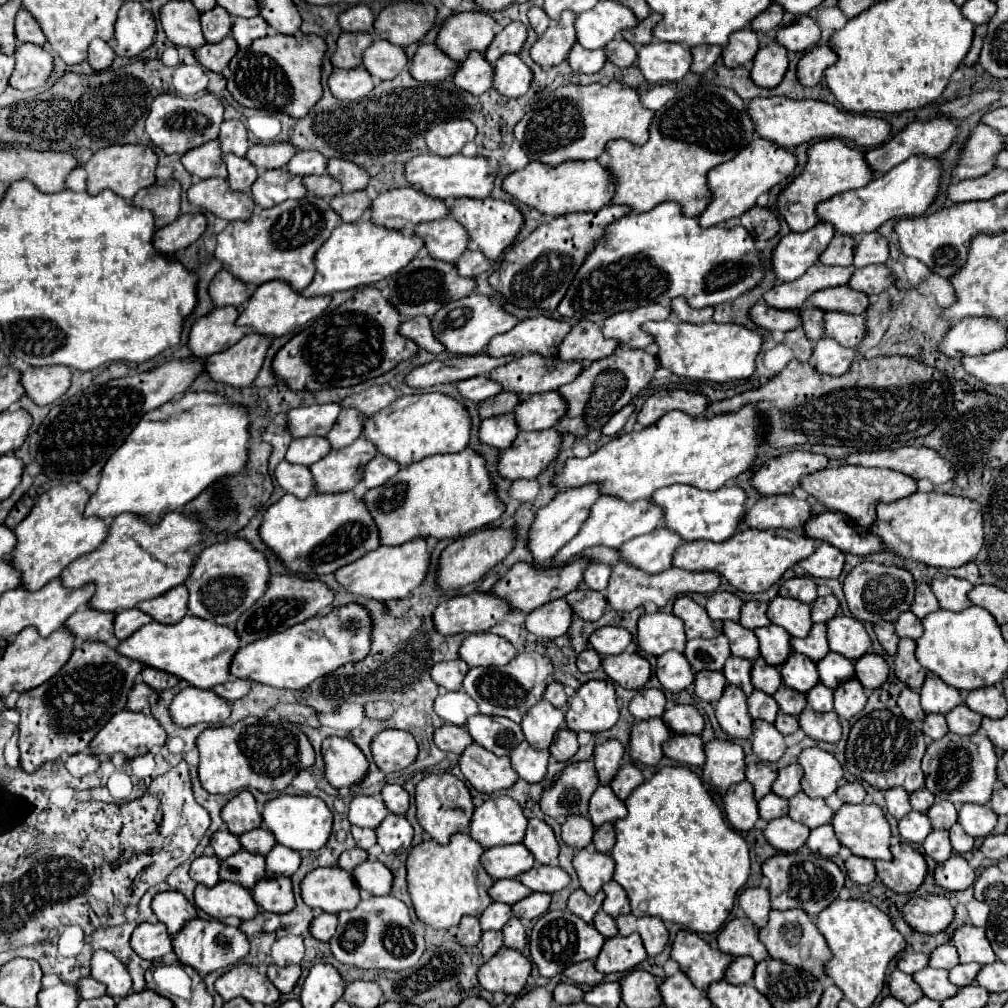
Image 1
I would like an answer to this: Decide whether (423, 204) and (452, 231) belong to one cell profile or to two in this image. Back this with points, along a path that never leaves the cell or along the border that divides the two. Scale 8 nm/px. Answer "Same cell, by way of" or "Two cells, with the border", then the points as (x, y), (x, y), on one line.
Two cells, with the border (413, 233), (413, 229), (415, 229), (415, 227), (418, 224), (423, 224), (424, 222), (433, 222), (434, 220), (441, 220), (449, 217)

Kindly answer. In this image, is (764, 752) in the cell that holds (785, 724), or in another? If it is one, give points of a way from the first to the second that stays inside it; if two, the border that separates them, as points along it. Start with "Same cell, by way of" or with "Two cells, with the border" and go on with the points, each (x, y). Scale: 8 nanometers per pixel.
Two cells, with the border (774, 723), (776, 730), (780, 732), (780, 734), (783, 734), (785, 736)

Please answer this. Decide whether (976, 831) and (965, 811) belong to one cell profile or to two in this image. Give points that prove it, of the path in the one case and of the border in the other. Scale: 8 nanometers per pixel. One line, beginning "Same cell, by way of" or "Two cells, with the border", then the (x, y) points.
Same cell, by way of (966, 821)

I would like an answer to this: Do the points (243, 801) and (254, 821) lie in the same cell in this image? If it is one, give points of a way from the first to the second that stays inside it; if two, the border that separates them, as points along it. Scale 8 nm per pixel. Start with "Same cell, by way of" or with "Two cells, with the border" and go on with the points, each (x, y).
Same cell, by way of (250, 810)

